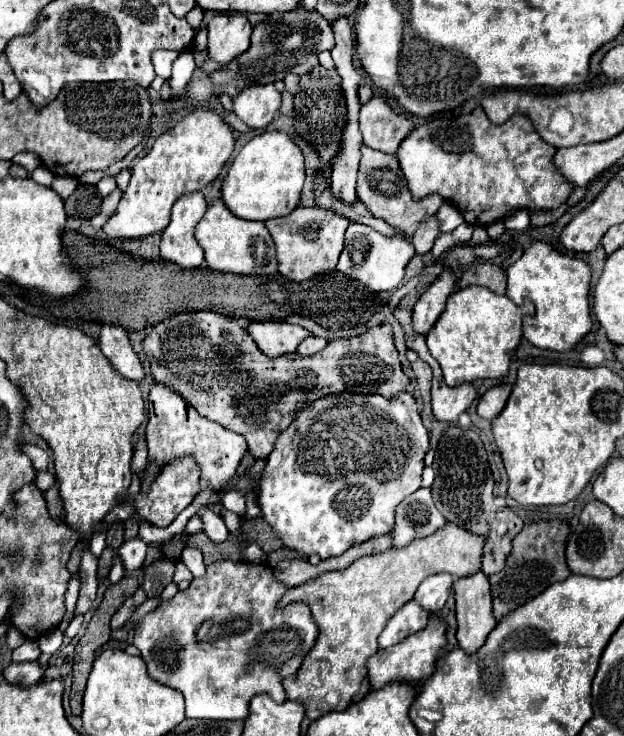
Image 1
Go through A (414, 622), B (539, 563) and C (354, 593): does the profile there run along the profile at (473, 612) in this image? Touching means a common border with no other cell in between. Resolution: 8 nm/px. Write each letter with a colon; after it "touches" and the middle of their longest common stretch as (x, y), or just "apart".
A: apart
B: touches (492, 600)
C: touches (468, 575)

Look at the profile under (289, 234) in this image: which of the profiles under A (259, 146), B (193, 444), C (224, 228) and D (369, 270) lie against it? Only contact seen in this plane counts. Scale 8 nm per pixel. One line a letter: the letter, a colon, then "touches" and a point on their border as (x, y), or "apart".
A: touches (281, 217)
B: apart
C: touches (274, 245)
D: touches (343, 245)

